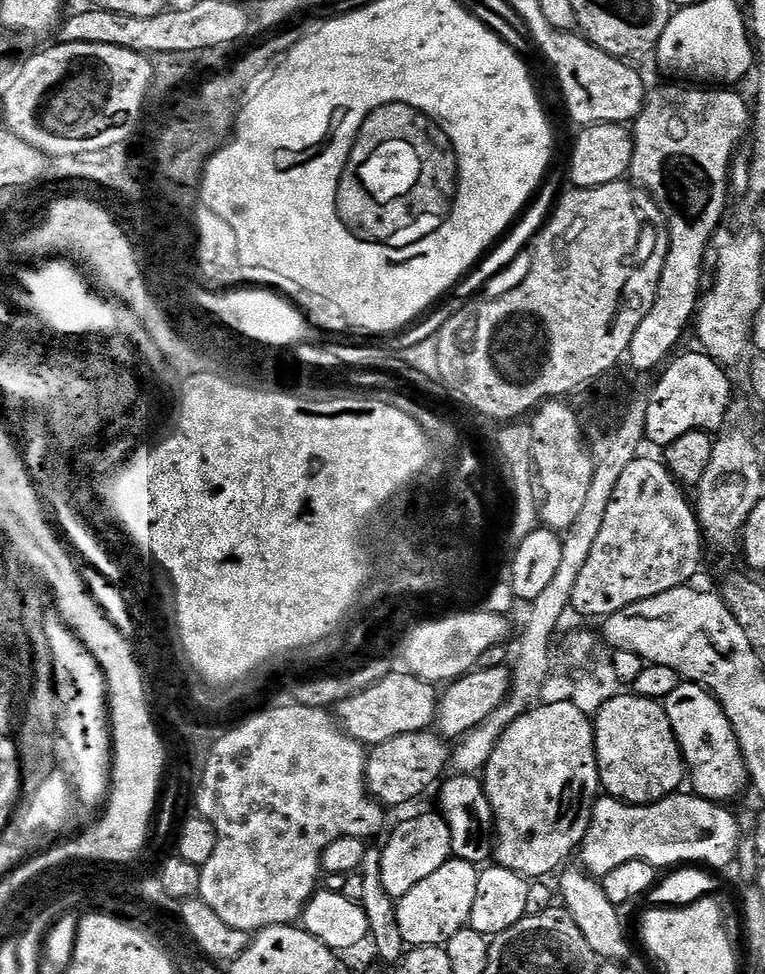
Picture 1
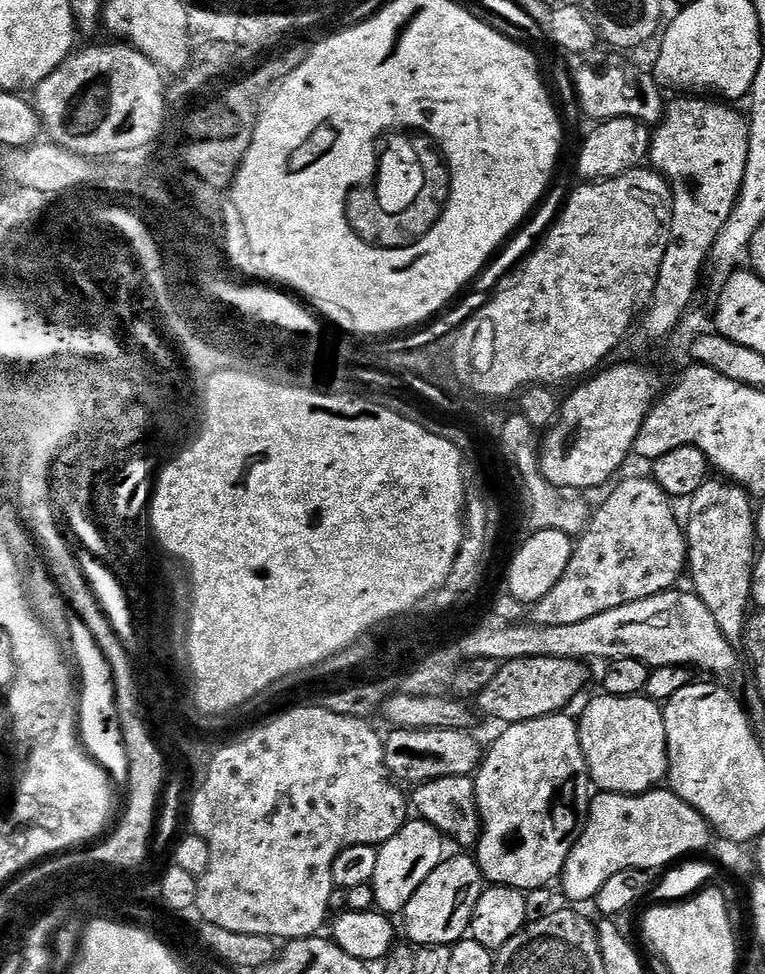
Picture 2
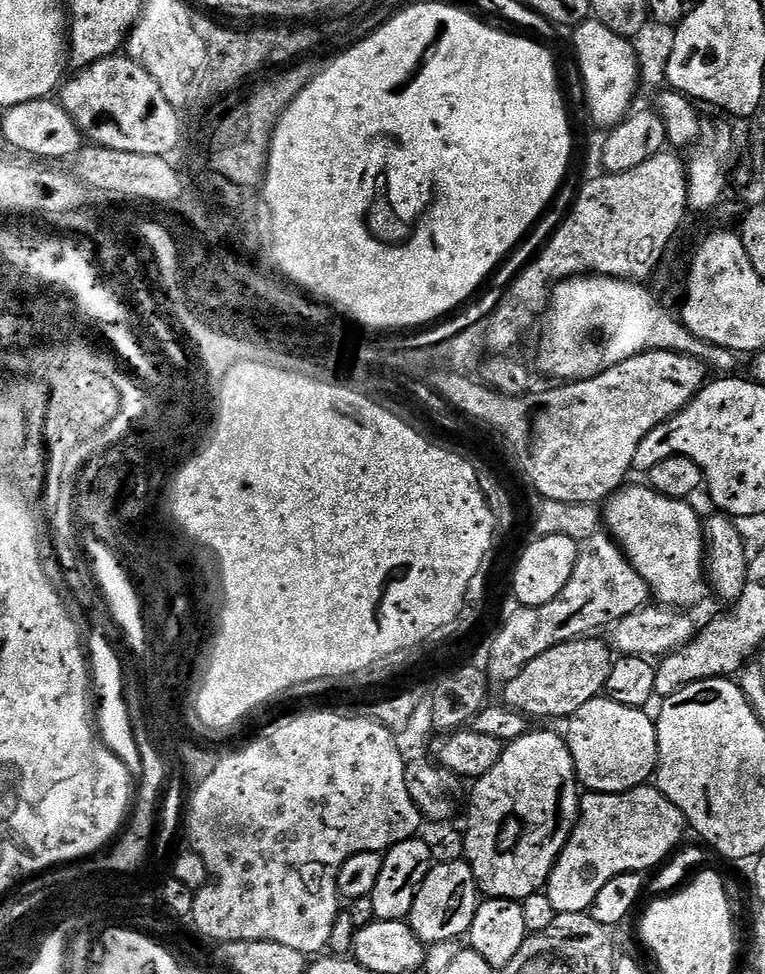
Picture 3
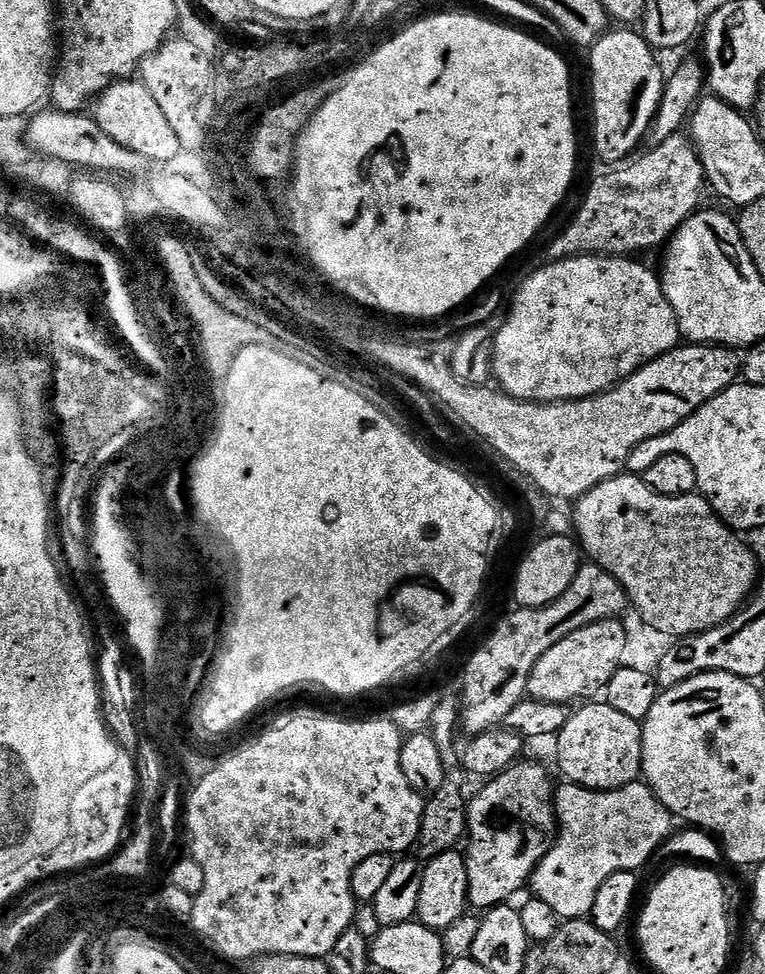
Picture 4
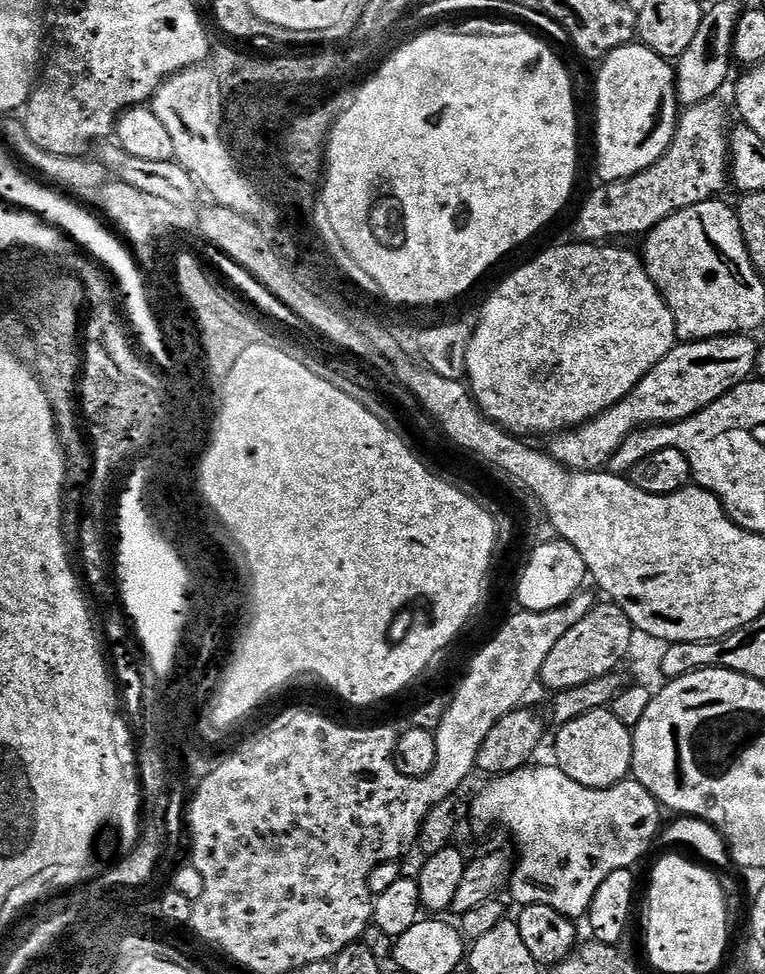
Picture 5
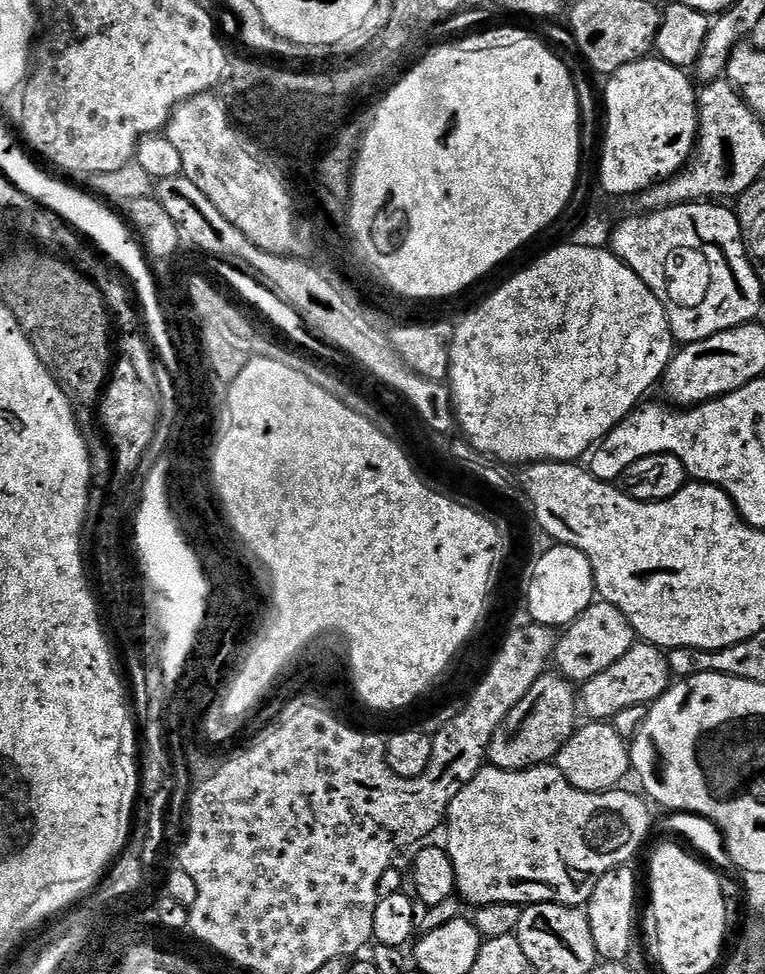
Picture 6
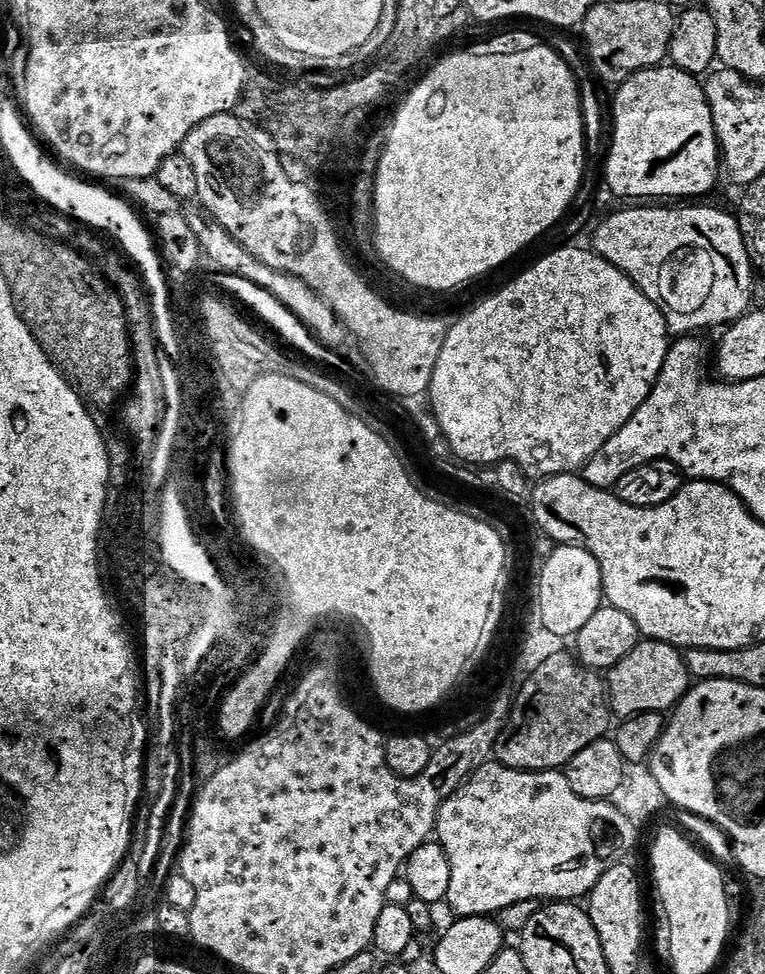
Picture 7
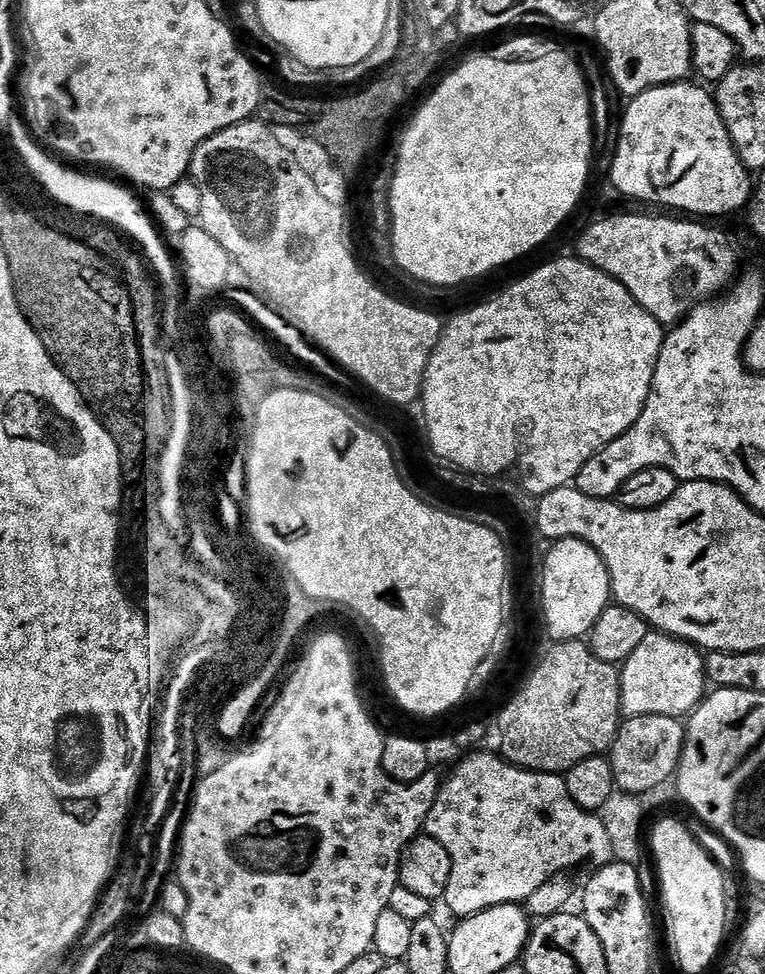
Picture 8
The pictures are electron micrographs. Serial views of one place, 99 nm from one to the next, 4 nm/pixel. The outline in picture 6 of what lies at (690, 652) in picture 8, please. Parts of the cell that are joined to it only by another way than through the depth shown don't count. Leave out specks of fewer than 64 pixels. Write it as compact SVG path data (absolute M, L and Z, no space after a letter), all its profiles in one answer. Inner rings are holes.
M637 642L624 657L614 662L614 666L579 685L578 704L583 715L584 712L588 715L585 717L596 722L608 722L622 714L622 710L630 710L630 706L650 706L663 692L668 691L673 680L667 655L653 644Z

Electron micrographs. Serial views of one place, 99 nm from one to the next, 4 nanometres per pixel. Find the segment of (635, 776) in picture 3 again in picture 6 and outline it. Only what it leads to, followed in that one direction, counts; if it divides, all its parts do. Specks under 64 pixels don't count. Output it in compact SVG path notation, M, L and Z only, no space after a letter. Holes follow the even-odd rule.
M581 723L574 735L564 743L556 756L554 767L564 775L566 782L570 782L570 786L578 790L610 792L619 789L622 778L626 778L632 767L629 741L622 734L618 734L615 723L584 723Z

